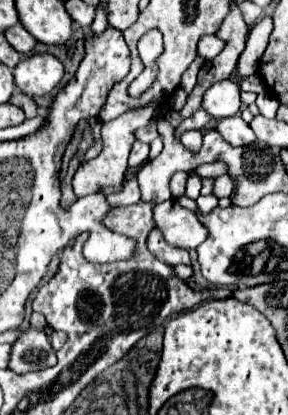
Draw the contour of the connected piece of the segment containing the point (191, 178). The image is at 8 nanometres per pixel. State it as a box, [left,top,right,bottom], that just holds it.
[186,170,202,200]

